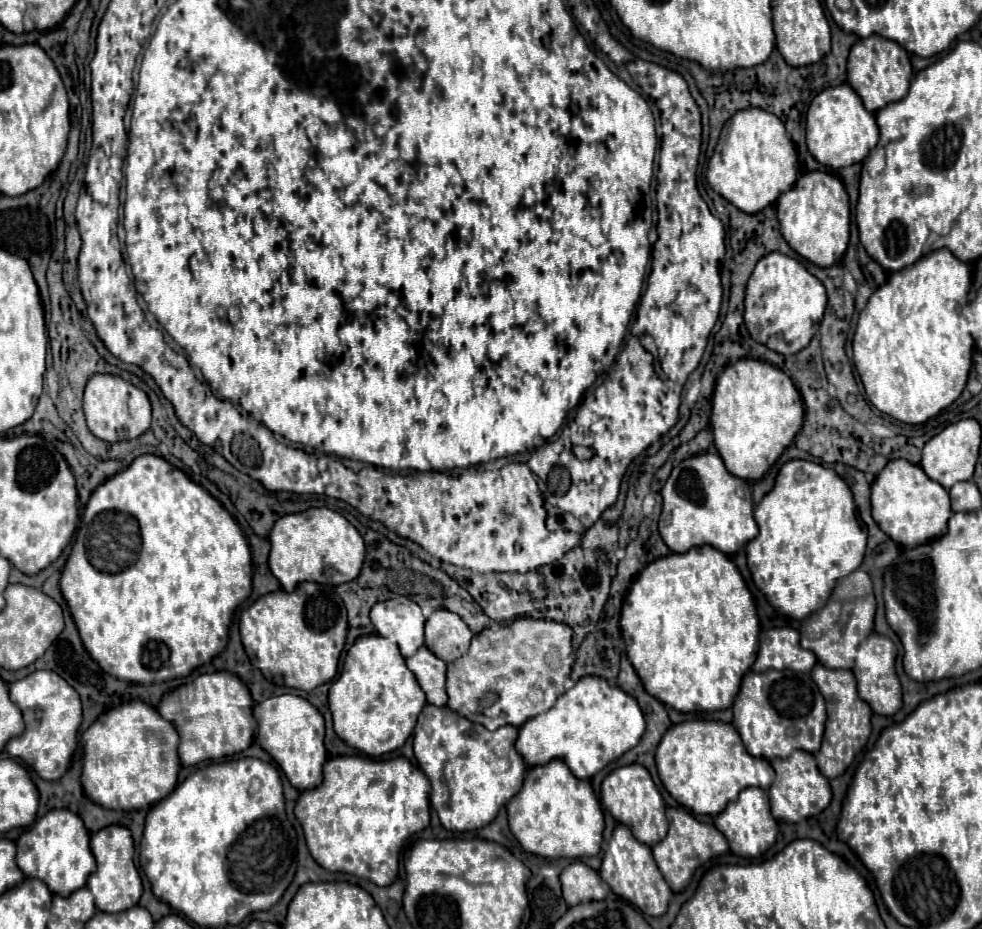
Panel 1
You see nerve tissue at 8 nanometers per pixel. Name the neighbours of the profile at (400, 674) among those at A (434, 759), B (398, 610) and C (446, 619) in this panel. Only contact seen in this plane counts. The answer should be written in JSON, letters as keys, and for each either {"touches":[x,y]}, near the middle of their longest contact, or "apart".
{"A":{"touches":[416,721]},"B":{"touches":[390,639]},"C":"apart"}

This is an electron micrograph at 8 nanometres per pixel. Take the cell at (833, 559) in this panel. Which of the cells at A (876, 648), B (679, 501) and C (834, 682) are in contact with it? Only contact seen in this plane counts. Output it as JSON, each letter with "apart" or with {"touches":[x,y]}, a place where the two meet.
{"A":"apart","B":{"touches":[757,526]},"C":"apart"}

